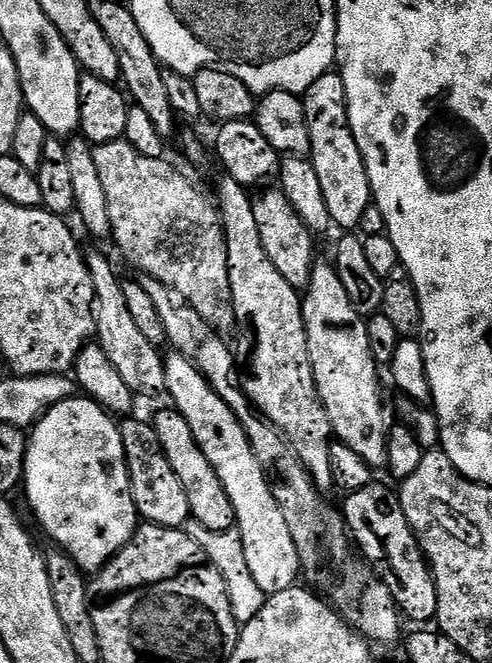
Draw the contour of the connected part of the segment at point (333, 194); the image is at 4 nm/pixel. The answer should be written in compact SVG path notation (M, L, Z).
M329 70L322 74L322 78L303 93L302 99L312 147L310 159L326 197L326 210L330 210L330 218L337 229L356 230L359 224L365 223L366 206L373 203L372 187L358 142L352 137L346 86L339 71Z

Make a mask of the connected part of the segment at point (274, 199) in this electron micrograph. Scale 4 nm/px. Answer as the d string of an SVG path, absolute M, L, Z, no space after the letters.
M268 187L260 190L265 192L252 196L254 222L251 227L262 238L262 250L266 250L266 258L274 262L278 274L282 274L282 278L286 278L286 282L290 282L290 286L297 290L307 289L312 266L318 260L316 244L312 241L315 240L314 233L306 226L306 222L302 222L302 218L298 218L298 210L290 206L290 198L286 198L286 194L279 187Z

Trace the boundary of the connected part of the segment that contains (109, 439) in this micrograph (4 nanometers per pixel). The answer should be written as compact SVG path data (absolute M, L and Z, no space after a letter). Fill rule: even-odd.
M73 398L67 400L51 408L49 412L45 412L44 415L36 421L28 436L28 449L26 450L26 458L24 459L22 492L23 488L25 494L28 495L28 504L32 507L32 512L36 515L37 522L44 527L45 534L56 543L53 545L59 546L63 551L67 552L68 557L70 557L70 559L79 566L80 571L85 574L95 574L99 572L112 557L118 554L118 550L122 550L122 546L126 546L126 542L130 542L130 538L137 530L138 513L134 506L134 498L132 497L132 487L130 486L128 467L126 466L126 458L124 457L120 425L109 413L105 412L95 400L89 400L87 398Z

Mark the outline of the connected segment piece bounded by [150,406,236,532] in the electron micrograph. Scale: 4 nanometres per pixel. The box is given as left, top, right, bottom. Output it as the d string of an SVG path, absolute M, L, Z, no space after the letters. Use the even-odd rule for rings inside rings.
M167 406L150 423L158 434L158 442L162 442L162 450L174 466L174 474L178 474L178 482L182 482L182 490L186 490L186 502L190 502L191 519L198 521L206 530L230 530L236 527L234 506L230 502L230 494L222 486L214 466L210 466L210 458L202 454L200 443L194 438L194 430L190 430L190 422L182 418L175 406Z

